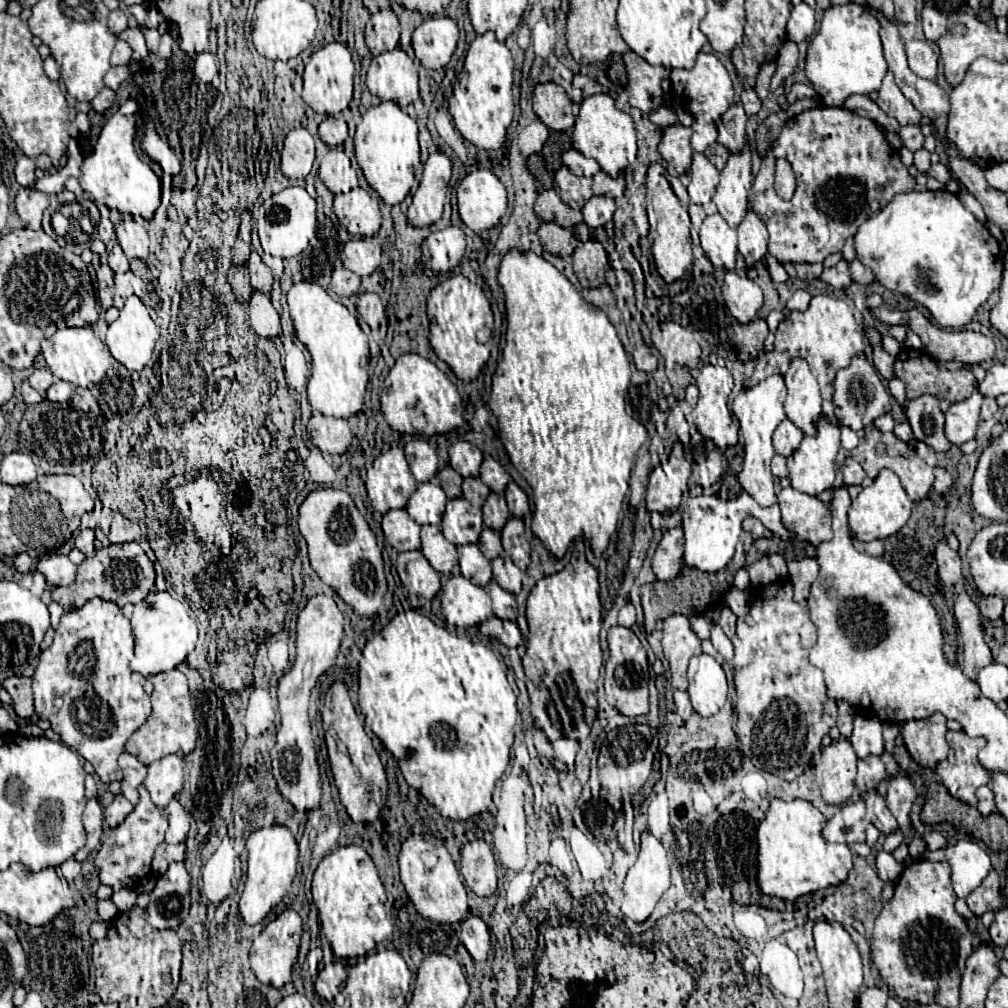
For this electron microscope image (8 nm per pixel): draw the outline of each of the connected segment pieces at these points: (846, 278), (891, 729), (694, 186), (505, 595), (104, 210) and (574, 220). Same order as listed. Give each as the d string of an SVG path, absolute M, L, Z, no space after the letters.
M842 259L838 265L834 265L830 269L824 269L820 279L826 281L828 285L832 285L834 289L846 289L852 283L852 279L850 279L850 263Z
M884 723L883 725L883 737L885 740L885 749L889 753L893 753L895 746L895 739L900 733L899 725L896 723Z
M694 153L692 157L692 177L688 185L690 203L708 205L718 185L718 169L706 159L704 153Z
M490 581L486 585L486 591L488 591L488 595L492 597L492 603L494 603L494 615L498 619L516 621L516 599L514 599L514 593L504 591L496 581Z
M98 205L98 209L100 212L100 220L97 224L97 232L98 237L104 241L104 245L106 245L107 252L110 252L110 249L114 247L114 243L116 243L116 233L115 230L112 229L112 221L110 220L110 209L105 205Z
M554 189L550 191L542 191L536 199L536 205L534 205L534 213L538 215L538 219L542 223L558 223L560 227L566 227L566 229L572 229L574 225L577 225L583 221L583 215L581 210L570 209L566 207L560 197L556 195Z

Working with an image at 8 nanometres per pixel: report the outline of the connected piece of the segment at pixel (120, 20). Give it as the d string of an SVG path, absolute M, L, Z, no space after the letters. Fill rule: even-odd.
M122 9L110 11L110 15L108 15L108 27L110 27L116 35L122 33L122 31L128 27L128 17L126 17L126 13L124 13Z

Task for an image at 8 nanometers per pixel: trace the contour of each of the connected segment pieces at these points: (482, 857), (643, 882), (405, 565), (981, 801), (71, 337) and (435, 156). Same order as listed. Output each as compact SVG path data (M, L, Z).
M476 839L462 847L460 873L466 885L480 897L490 897L496 891L496 861L486 841Z
M642 833L642 845L640 845L636 863L628 869L628 875L624 879L624 901L622 901L622 913L630 917L636 923L642 923L650 917L654 911L658 899L662 893L670 887L670 865L668 865L668 853L662 847L662 843L652 833Z
M420 551L398 553L396 571L404 587L416 595L432 599L440 591L440 573L434 571Z
M988 785L980 787L976 791L976 797L978 797L978 811L982 813L982 817L988 817L992 811L996 811L996 805L994 805L994 793L990 791Z
M62 327L62 329L58 329L52 337L42 341L42 353L44 353L46 365L58 379L74 383L78 387L88 387L88 389L98 385L106 377L106 371L112 361L108 347L94 335L92 327L80 327L80 329Z
M444 151L430 153L424 163L424 175L420 187L408 207L408 221L416 227L426 227L442 217L444 197L448 193L448 181L452 175L452 161Z

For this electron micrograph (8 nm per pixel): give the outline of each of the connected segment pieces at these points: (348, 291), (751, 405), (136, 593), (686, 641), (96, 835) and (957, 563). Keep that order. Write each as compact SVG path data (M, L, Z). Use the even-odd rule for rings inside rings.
M336 267L332 273L330 287L338 297L350 297L350 295L356 295L360 291L360 277L354 275L346 267Z
M772 375L772 377L764 379L764 381L760 381L758 385L744 389L734 399L734 405L732 405L732 411L740 421L740 431L742 431L744 443L746 443L746 447L744 447L744 451L746 451L744 465L742 465L742 471L738 473L738 481L744 487L744 491L758 501L760 507L772 507L772 505L778 503L774 487L772 487L770 463L772 457L774 457L772 433L786 419L786 413L784 413L784 407L782 407L784 399L786 399L784 379L780 375Z
M118 543L98 549L92 557L86 557L84 563L78 565L78 573L72 585L56 587L52 591L52 599L64 607L64 611L82 607L88 599L100 597L106 601L114 601L124 607L126 603L142 601L154 585L154 565L142 551L138 543Z
M672 615L664 621L664 639L662 639L664 657L670 663L672 687L678 691L688 689L686 669L694 653L702 653L700 639L692 633L690 621L686 615Z
M96 799L88 801L86 809L84 809L84 829L86 829L86 845L75 854L74 858L79 862L83 862L98 845L100 845L100 837L102 837L102 807Z
M946 541L936 545L936 563L938 563L938 577L942 579L944 585L952 587L962 579L962 561L956 551L952 551Z

